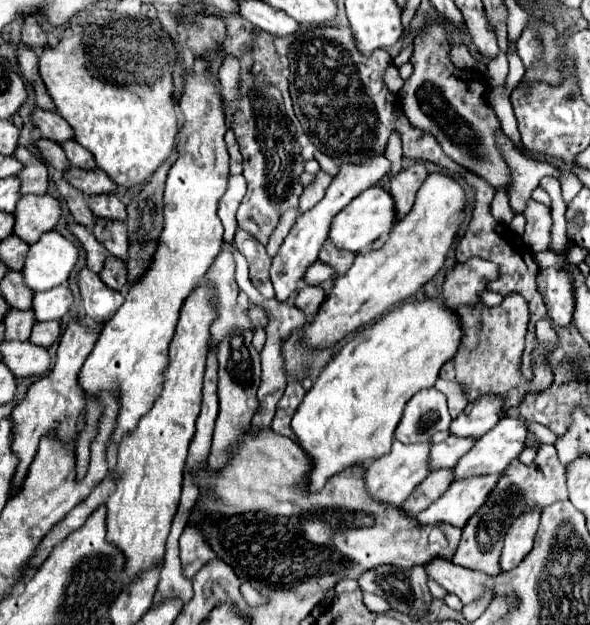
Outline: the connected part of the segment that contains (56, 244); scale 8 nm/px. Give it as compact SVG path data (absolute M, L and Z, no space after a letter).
M51 230L29 248L23 268L25 284L35 292L69 284L69 276L77 260L79 248L57 230Z

